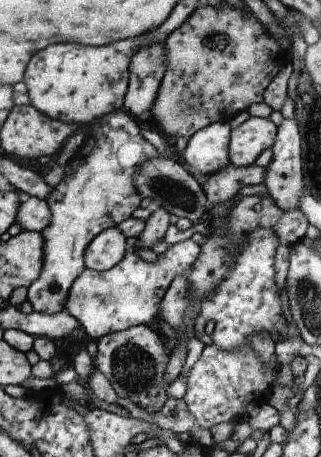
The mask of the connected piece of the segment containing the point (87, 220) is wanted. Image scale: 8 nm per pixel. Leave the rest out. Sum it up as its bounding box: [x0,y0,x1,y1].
[27,108,161,314]

